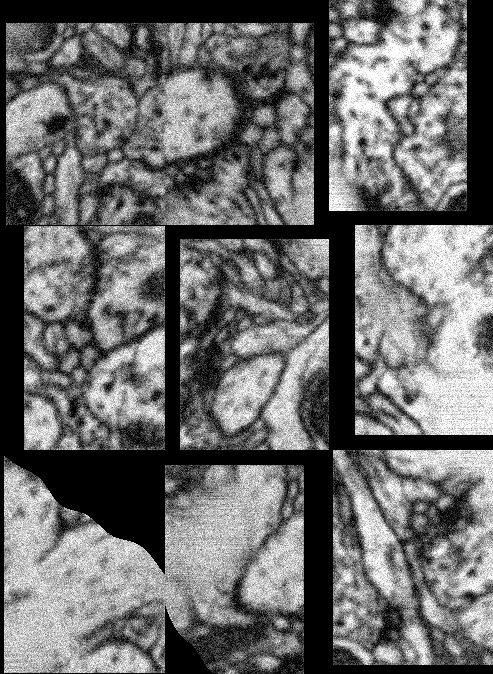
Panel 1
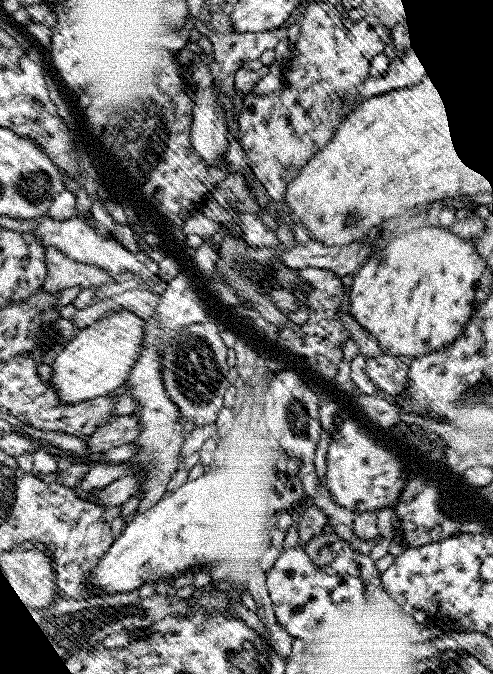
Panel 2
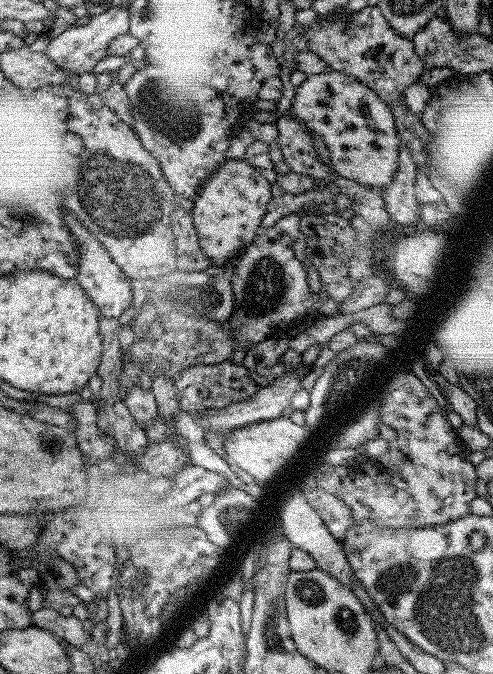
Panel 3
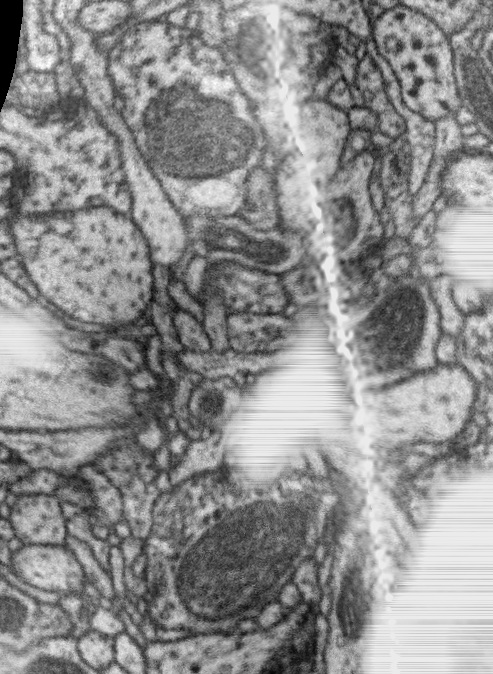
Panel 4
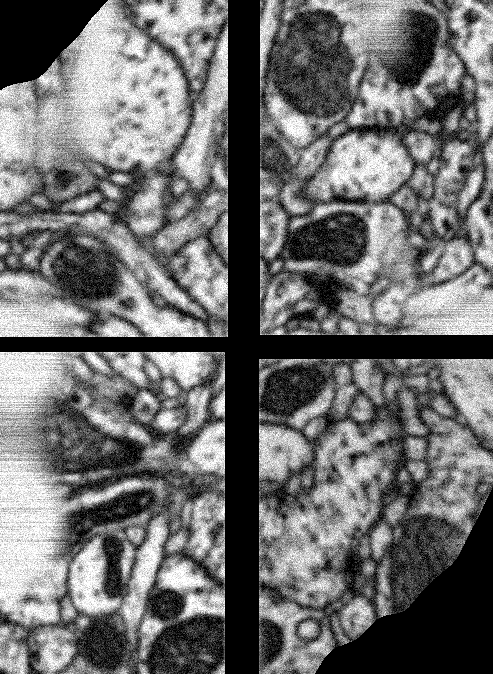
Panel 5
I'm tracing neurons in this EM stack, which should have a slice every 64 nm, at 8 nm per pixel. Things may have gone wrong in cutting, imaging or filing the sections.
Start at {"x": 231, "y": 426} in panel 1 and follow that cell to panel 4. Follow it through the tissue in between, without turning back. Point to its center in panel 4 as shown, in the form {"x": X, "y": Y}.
{"x": 433, "y": 408}

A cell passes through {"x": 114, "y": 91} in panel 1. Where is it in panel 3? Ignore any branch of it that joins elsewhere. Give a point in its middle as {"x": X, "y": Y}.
{"x": 202, "y": 387}

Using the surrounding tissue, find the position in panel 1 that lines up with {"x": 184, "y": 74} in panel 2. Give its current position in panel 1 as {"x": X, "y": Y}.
{"x": 346, "y": 496}

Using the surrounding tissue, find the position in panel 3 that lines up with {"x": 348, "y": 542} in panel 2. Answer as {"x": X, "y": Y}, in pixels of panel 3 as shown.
{"x": 284, "y": 146}

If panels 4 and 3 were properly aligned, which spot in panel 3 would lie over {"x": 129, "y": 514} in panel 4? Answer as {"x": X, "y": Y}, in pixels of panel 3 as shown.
{"x": 90, "y": 582}

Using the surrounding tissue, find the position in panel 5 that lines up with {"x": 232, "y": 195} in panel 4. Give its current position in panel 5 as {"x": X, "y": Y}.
{"x": 306, "y": 134}

